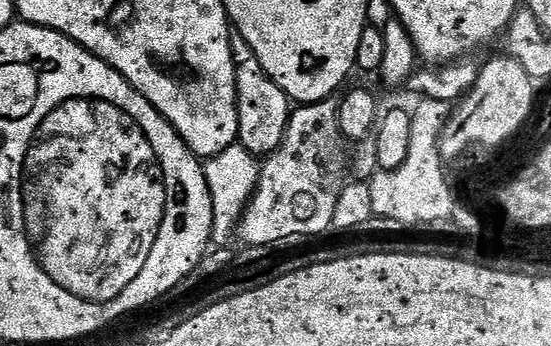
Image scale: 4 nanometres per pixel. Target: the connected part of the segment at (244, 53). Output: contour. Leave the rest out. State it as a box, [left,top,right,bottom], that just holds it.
[230,32,292,159]

